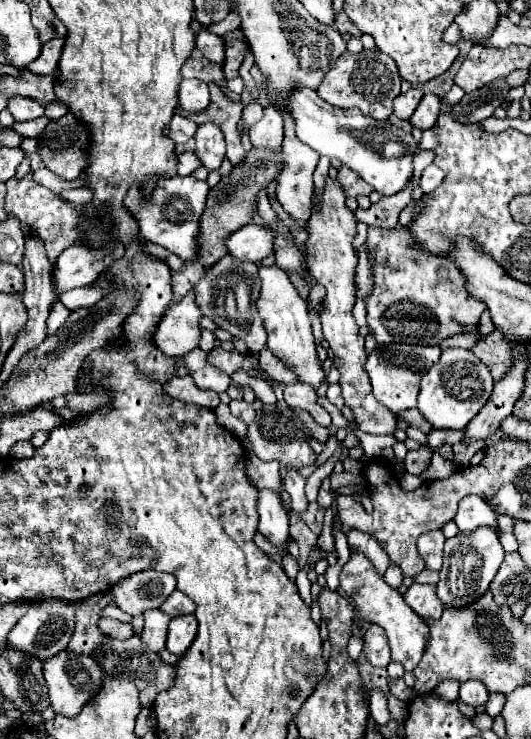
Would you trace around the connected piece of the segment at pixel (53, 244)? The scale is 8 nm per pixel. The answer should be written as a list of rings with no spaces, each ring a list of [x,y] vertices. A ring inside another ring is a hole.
[[[25,175],[23,179],[11,179],[5,183],[7,185],[7,197],[5,197],[5,213],[7,215],[15,215],[17,219],[21,219],[21,227],[25,233],[35,233],[43,239],[49,261],[55,263],[55,255],[53,253],[61,253],[65,247],[75,245],[81,241],[83,231],[79,231],[79,219],[77,219],[77,209],[69,203],[65,203],[59,195],[51,193],[49,189],[37,185],[29,175]]]

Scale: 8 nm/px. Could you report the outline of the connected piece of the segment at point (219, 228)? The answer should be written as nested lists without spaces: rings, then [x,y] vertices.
[[[253,147],[251,151],[247,151],[245,159],[237,165],[233,165],[231,173],[221,177],[221,181],[217,183],[217,187],[213,187],[209,191],[207,197],[207,205],[201,217],[201,233],[199,233],[199,257],[195,261],[185,261],[185,267],[181,273],[173,273],[173,303],[183,299],[185,293],[189,289],[193,289],[201,279],[203,273],[215,265],[215,261],[219,261],[221,257],[227,255],[227,247],[223,245],[223,241],[235,231],[241,229],[243,225],[247,225],[253,215],[257,213],[257,193],[261,189],[267,189],[271,181],[275,181],[275,177],[279,175],[279,161],[283,161],[283,153],[279,151],[271,151],[271,149],[259,149]]]

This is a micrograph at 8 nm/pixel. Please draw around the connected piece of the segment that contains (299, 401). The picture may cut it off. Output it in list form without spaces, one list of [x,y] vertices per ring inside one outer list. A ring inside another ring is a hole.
[[[289,383],[289,385],[285,385],[283,395],[285,395],[285,403],[289,407],[299,407],[299,409],[309,411],[313,415],[313,419],[323,427],[331,425],[331,417],[325,415],[325,409],[317,403],[317,393],[309,385]]]

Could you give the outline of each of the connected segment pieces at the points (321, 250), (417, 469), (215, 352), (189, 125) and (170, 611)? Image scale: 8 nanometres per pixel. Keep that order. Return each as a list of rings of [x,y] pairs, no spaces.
[[[327,179],[325,191],[321,197],[321,211],[315,213],[309,221],[309,241],[307,241],[307,267],[309,267],[309,283],[325,287],[323,297],[323,309],[321,309],[321,323],[323,323],[323,335],[329,343],[329,347],[335,353],[335,367],[341,373],[339,385],[345,399],[345,405],[353,411],[355,423],[361,431],[371,435],[391,435],[395,431],[397,419],[395,415],[385,407],[379,405],[371,393],[371,383],[365,371],[365,349],[363,339],[359,337],[359,327],[353,319],[353,303],[355,303],[355,267],[357,267],[357,255],[353,251],[353,237],[357,233],[357,221],[353,217],[353,211],[345,205],[343,189],[337,181]]]
[[[425,447],[417,451],[409,451],[409,473],[419,475],[429,465],[429,459],[431,459],[431,451]]]
[[[213,347],[211,351],[209,351],[209,363],[211,365],[215,365],[217,369],[221,369],[221,371],[225,371],[225,373],[235,373],[237,369],[245,369],[247,373],[251,373],[253,369],[257,369],[259,367],[259,363],[257,363],[257,357],[255,355],[249,355],[249,357],[243,357],[243,355],[239,355],[237,351],[225,351],[223,347]]]
[[[175,113],[173,119],[171,119],[171,123],[169,123],[169,133],[167,133],[167,135],[169,135],[177,145],[183,145],[183,143],[187,143],[187,141],[195,135],[195,131],[197,131],[197,123],[193,123],[191,119]]]
[[[173,591],[171,597],[167,597],[167,601],[161,605],[161,611],[167,613],[169,617],[177,617],[177,615],[187,615],[195,611],[195,603],[181,591]]]

